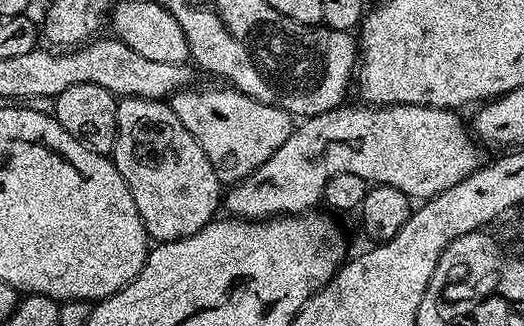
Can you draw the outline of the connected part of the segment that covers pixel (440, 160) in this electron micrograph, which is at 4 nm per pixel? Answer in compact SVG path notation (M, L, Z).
M342 104L335 110L328 110L314 118L304 119L292 132L291 136L287 136L287 140L283 140L283 144L279 144L279 148L273 155L265 161L255 172L251 172L241 182L230 185L227 193L223 198L223 206L232 217L244 218L246 220L268 220L270 218L280 218L286 214L303 214L314 209L316 202L320 203L323 199L323 188L327 184L327 180L331 180L331 176L339 176L339 172L355 172L355 176L363 176L363 180L370 184L379 186L390 186L391 188L399 188L399 192L403 192L411 200L424 200L433 198L439 192L447 192L447 188L455 188L455 184L459 184L459 180L463 180L467 176L471 176L471 172L475 172L483 164L482 147L475 141L470 127L461 123L460 113L457 110L444 110L443 108L435 108L434 106L371 106L368 104L356 104L357 106L349 106L350 104Z

